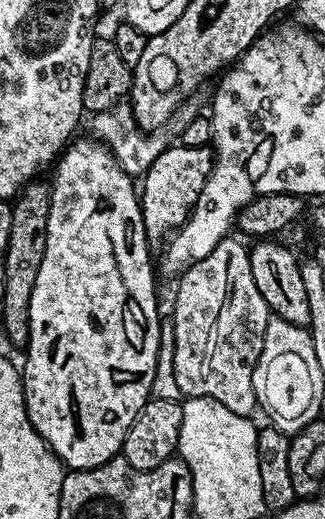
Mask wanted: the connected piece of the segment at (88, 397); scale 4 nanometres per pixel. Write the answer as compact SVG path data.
M78 137L70 141L63 153L56 159L57 171L51 177L51 217L47 219L47 252L43 252L43 265L39 268L39 276L35 279L35 288L31 292L31 308L29 309L29 340L23 365L23 381L25 384L25 407L27 416L39 432L39 436L49 445L55 457L69 470L90 470L99 464L107 464L107 460L121 454L121 446L125 442L131 424L135 424L135 416L153 393L155 368L161 343L161 324L163 315L157 311L157 286L153 283L155 262L149 259L151 243L145 237L145 225L141 215L141 200L134 179L117 162L117 158L102 142L92 137Z

